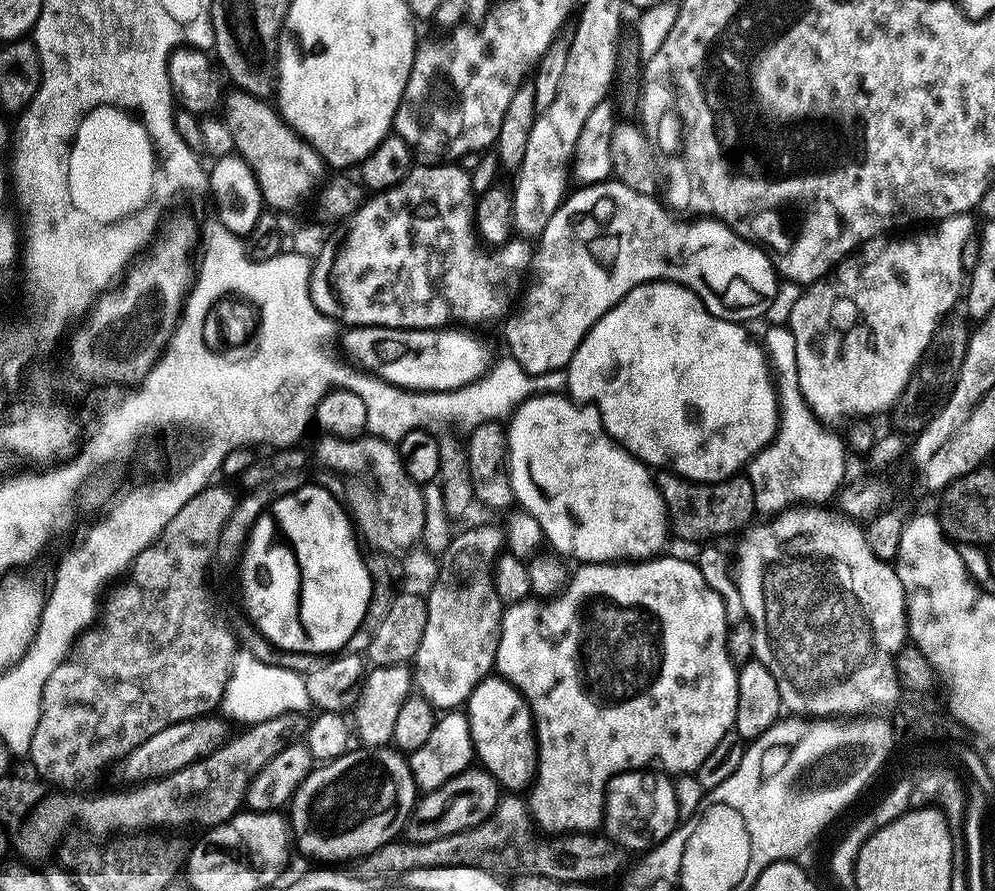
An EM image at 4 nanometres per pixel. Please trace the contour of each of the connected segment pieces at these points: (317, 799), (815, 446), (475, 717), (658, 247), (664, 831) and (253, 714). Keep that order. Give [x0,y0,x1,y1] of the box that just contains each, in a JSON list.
[[286,746,418,862],[746,326,846,514],[466,674,538,794],[503,178,778,376],[603,771,679,850],[222,651,309,726]]

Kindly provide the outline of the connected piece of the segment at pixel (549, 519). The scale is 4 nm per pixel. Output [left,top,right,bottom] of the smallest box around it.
[506,392,670,564]

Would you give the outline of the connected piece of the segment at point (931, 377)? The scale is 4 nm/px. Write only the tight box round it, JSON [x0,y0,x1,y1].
[890,319,970,434]

